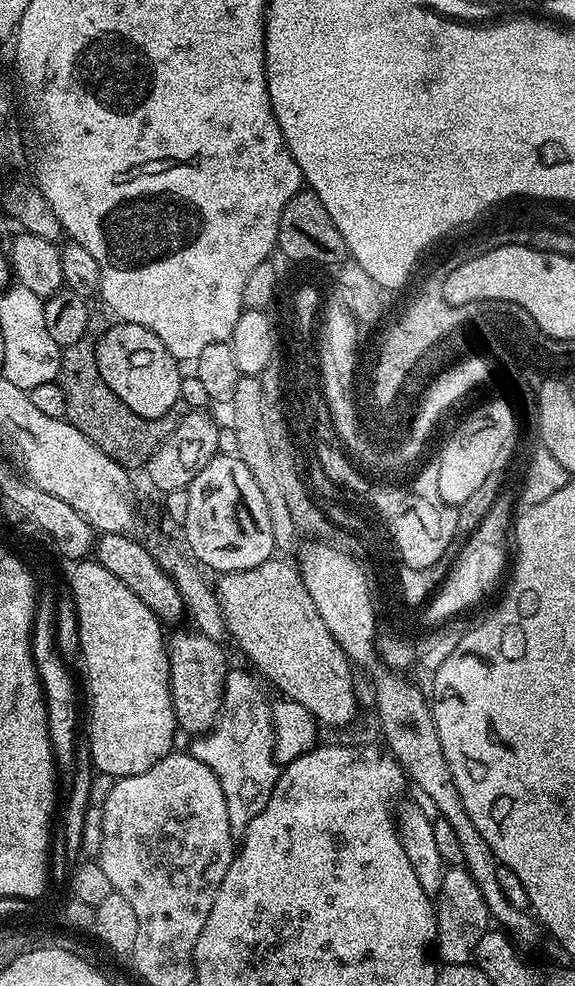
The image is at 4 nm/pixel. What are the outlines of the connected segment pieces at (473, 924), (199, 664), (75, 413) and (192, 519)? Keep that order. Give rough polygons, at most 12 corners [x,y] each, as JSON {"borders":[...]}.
{"borders":[[[467,868],[447,869],[434,900],[434,952],[471,964],[488,907]],[[201,632],[171,633],[176,727],[195,738],[220,716],[230,671]],[[86,335],[60,353],[66,419],[125,468],[143,467],[190,411],[121,404]],[[239,455],[186,491],[187,551],[216,574],[273,559],[270,510]]]}

